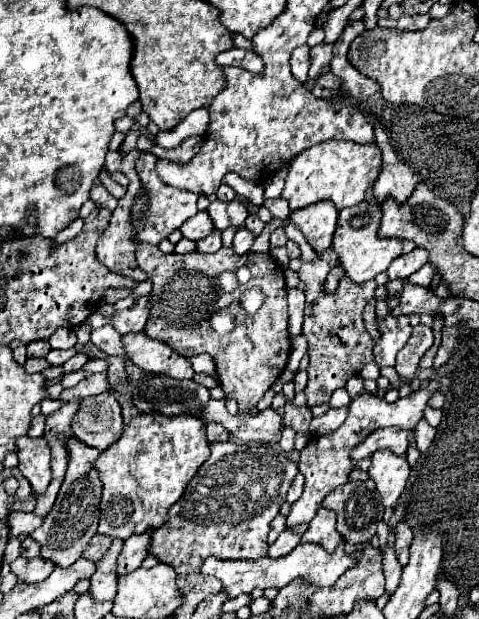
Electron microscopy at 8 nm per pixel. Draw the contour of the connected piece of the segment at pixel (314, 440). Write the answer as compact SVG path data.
M431 381L429 387L417 389L409 397L401 397L395 403L387 403L381 395L361 393L349 403L349 415L337 431L333 431L329 435L311 435L309 443L299 453L299 471L305 478L305 491L291 505L291 513L287 517L287 527L309 523L317 515L325 495L331 493L335 487L345 485L349 481L349 473L355 469L355 463L351 461L351 451L357 447L357 443L365 441L365 437L369 433L373 433L373 429L383 429L383 427L415 429L415 425L423 419L425 405L427 405L429 397L437 391L437 387L439 387L439 383Z

